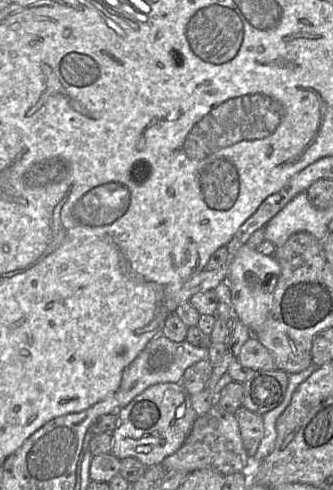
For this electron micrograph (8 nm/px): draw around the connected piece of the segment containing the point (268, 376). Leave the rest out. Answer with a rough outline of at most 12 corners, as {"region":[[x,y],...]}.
{"region":[[255,371],[243,383],[242,406],[258,415],[284,399],[289,374]]}

